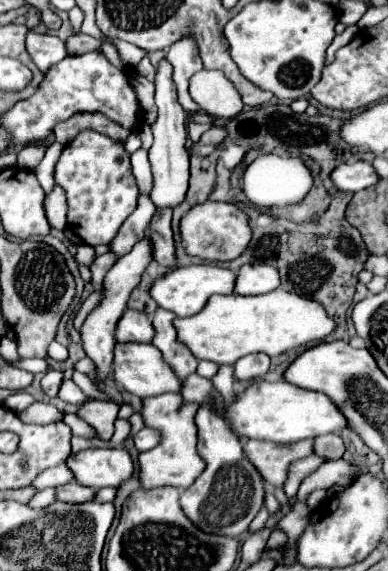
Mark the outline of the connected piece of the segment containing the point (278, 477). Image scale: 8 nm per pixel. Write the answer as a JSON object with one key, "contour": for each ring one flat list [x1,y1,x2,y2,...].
{"contour":[[312,439,296,441,290,445,276,445,268,441,248,441,244,445,244,455,250,463,264,475,264,481,282,487,286,481,288,465,300,457,312,455]]}

